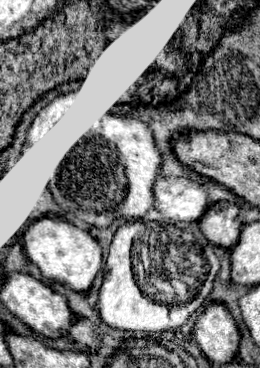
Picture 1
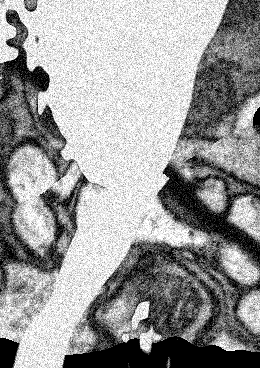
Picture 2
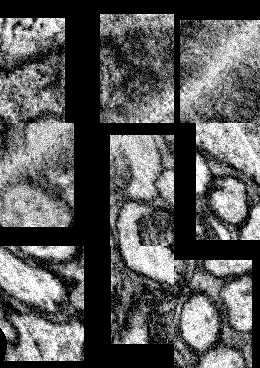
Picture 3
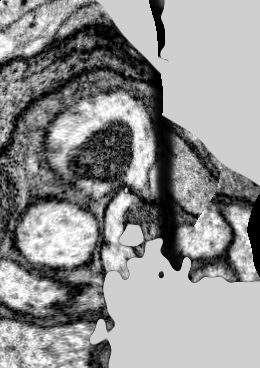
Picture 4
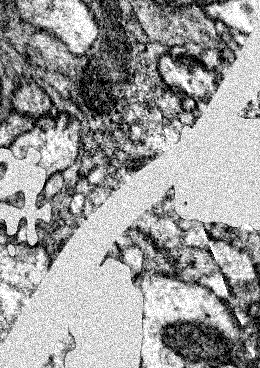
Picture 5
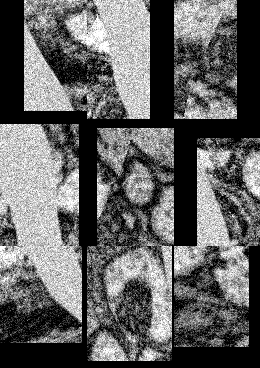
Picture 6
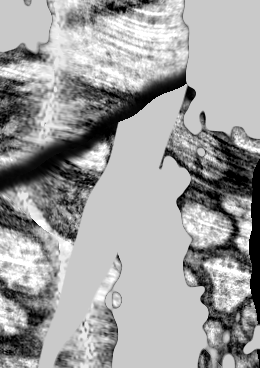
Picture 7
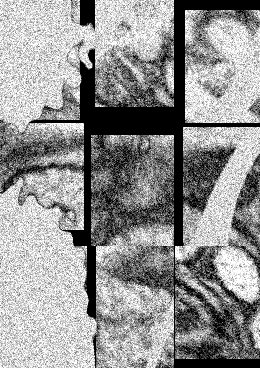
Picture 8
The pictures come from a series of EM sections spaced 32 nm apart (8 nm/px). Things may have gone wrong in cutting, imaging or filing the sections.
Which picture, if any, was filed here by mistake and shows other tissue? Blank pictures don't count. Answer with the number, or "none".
5

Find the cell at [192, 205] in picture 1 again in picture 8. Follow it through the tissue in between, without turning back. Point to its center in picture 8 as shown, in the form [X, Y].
[231, 39]

